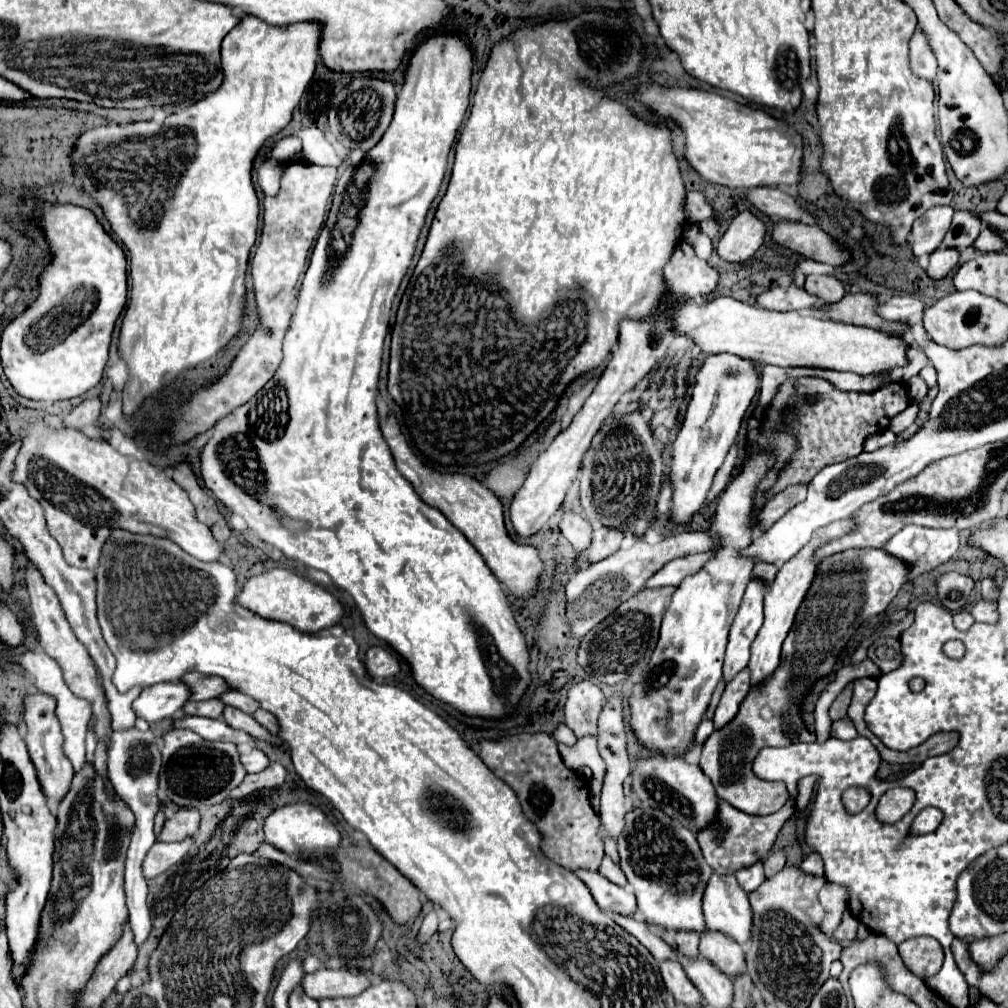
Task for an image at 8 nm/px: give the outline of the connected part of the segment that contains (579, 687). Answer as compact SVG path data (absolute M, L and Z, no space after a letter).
M589 680L573 684L565 704L565 724L575 732L577 738L595 736L597 738L597 720L599 710L603 710L605 694L599 686Z

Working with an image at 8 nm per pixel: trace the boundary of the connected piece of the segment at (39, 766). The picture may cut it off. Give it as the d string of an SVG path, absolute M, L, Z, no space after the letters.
M35 694L35 696L25 698L25 724L27 724L27 734L25 734L27 750L29 750L31 760L35 764L43 794L49 800L61 802L65 798L67 790L71 788L71 780L73 780L75 772L71 768L71 762L65 758L65 754L61 750L63 736L61 736L59 720L55 716L55 700L47 694Z

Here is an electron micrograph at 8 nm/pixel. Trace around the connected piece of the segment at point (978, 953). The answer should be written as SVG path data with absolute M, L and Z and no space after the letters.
M997 938L973 940L969 944L969 952L981 970L991 970L997 964L997 960L1005 954L1001 948L997 948Z

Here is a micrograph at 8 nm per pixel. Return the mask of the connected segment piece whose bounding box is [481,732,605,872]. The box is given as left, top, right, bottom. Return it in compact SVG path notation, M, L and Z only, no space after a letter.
M519 734L507 736L501 742L481 742L481 758L489 770L503 778L517 794L525 816L537 824L543 834L543 852L553 862L569 866L569 870L599 872L605 856L603 844L597 838L599 820L589 804L589 784L579 772L569 770L559 752L557 742L549 734Z

